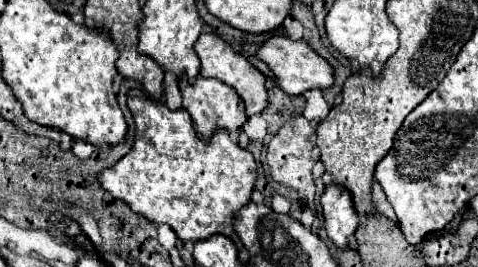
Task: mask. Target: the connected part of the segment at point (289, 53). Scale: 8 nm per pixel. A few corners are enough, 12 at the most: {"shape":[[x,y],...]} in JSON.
{"shape":[[269,38],[257,58],[297,96],[333,86],[333,68],[305,40]]}

